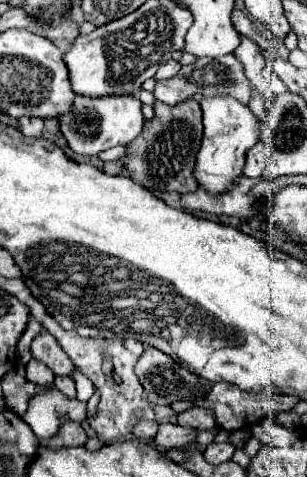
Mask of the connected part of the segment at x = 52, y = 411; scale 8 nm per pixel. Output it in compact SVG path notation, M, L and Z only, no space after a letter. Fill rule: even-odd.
M56 388L46 394L34 396L30 400L26 416L22 416L22 420L38 438L52 438L58 432L60 420L64 418L82 422L86 418L86 402L66 398Z

